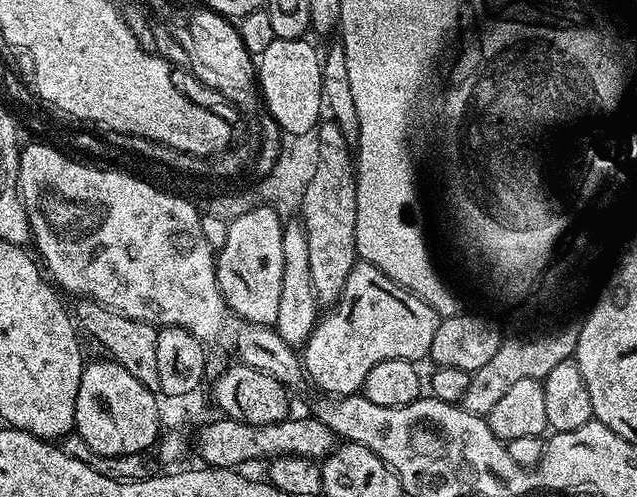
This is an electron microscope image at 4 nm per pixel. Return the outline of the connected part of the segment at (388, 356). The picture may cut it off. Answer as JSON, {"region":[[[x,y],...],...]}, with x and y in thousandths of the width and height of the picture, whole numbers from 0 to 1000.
{"region":[[[571,527],[556,529],[545,567],[538,567],[535,596],[529,610],[515,622],[516,628],[499,642],[476,702],[479,755],[487,767],[499,773],[505,791],[524,797],[551,797],[565,791],[573,779],[576,753],[595,728],[603,724],[666,726],[677,704],[677,686],[683,682],[683,664],[689,650],[686,626],[670,608],[648,596],[636,579],[628,579],[608,551],[589,535]]]}

